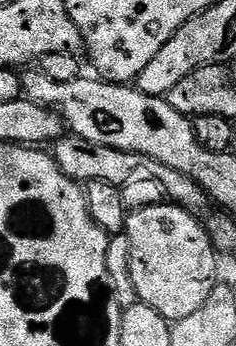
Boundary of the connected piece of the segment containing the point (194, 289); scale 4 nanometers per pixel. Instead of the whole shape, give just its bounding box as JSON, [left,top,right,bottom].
[125,201,217,321]

